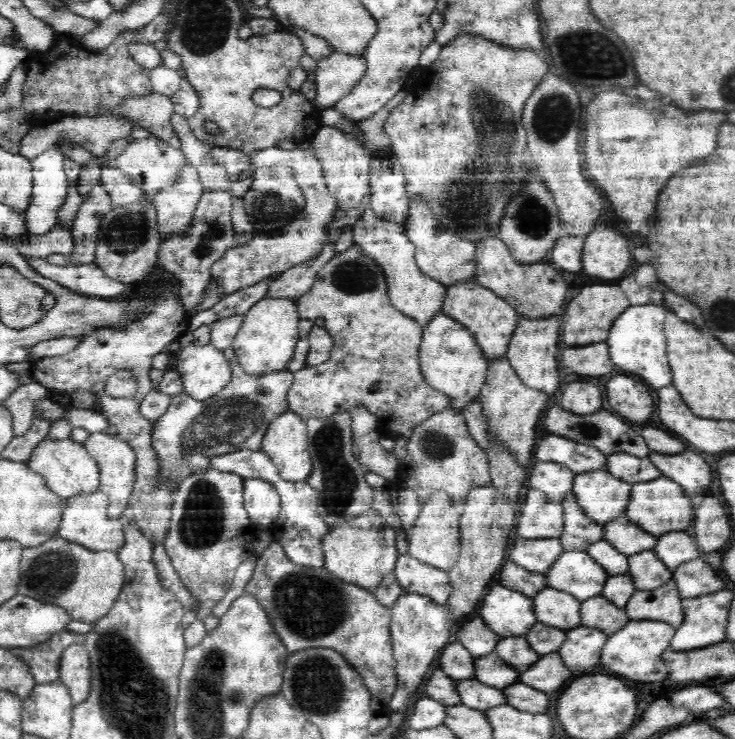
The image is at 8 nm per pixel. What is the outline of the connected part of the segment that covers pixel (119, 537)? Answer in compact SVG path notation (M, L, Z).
M100 490L96 493L86 494L86 496L64 500L63 520L58 535L70 542L81 544L94 552L109 551L116 553L124 546L125 536L123 525L119 519L108 516L108 504L108 495Z

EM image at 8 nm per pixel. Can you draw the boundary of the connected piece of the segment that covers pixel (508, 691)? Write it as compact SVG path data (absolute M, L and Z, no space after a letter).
M516 682L512 686L502 689L510 706L516 707L521 711L530 711L532 713L542 713L540 710L548 710L550 698L542 690L536 690L528 684Z

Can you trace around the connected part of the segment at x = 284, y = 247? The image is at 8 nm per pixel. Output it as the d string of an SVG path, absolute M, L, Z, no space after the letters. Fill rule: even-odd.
M273 146L246 155L250 157L254 168L287 166L292 171L293 177L305 197L305 206L300 217L296 217L278 233L274 235L256 234L254 240L248 244L236 242L232 248L226 250L218 262L214 262L214 266L210 268L210 276L222 287L222 291L224 291L222 298L240 288L252 286L271 275L284 272L292 266L312 261L316 254L322 252L324 244L331 236L328 226L335 221L336 214L340 211L339 202L336 202L335 195L329 191L326 181L321 175L319 160L313 148L295 147L292 150L285 150Z

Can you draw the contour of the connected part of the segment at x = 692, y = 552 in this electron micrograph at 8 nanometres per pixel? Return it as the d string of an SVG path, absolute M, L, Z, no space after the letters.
M672 532L658 536L658 542L654 552L670 570L676 570L677 566L684 562L692 561L702 556L698 552L698 543L688 532Z

